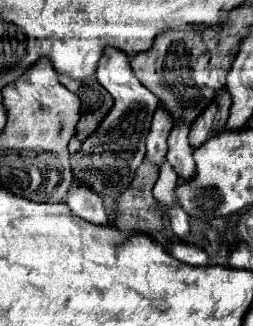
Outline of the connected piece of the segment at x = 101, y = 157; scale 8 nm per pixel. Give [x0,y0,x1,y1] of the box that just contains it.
[70,47,158,197]

